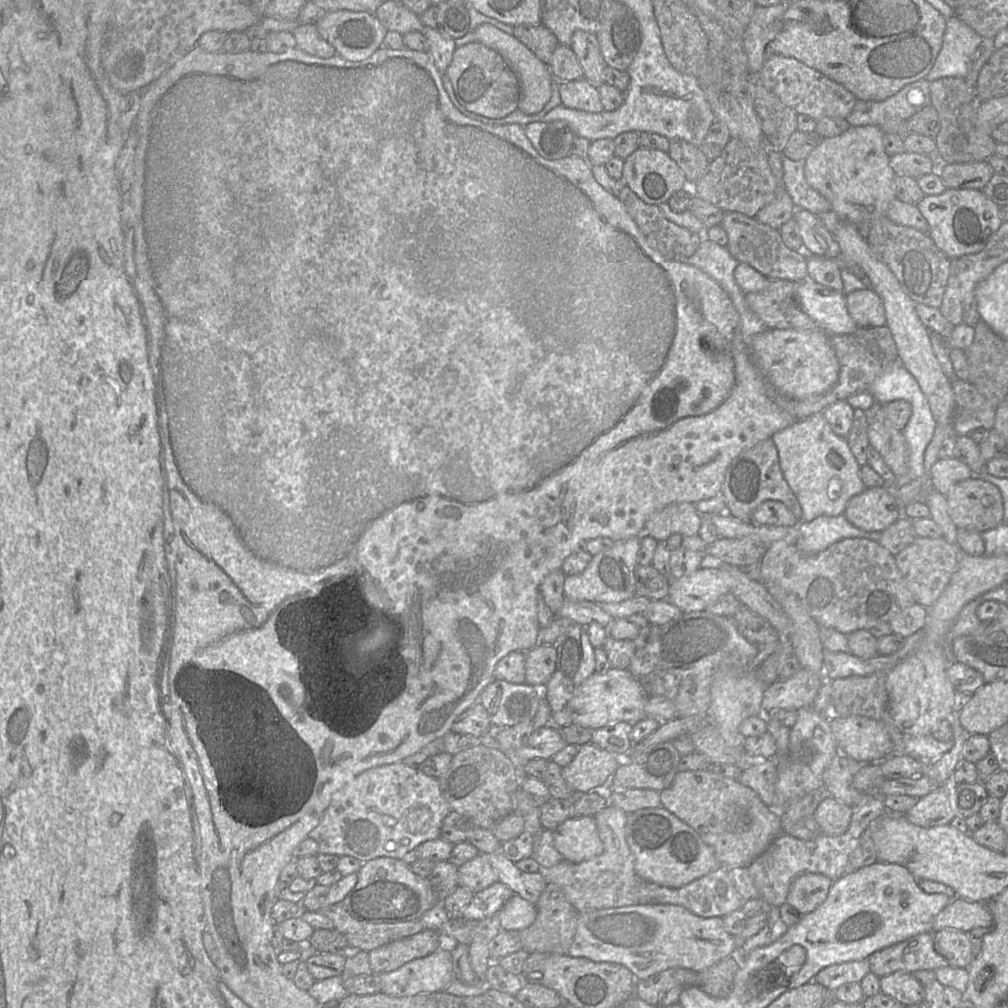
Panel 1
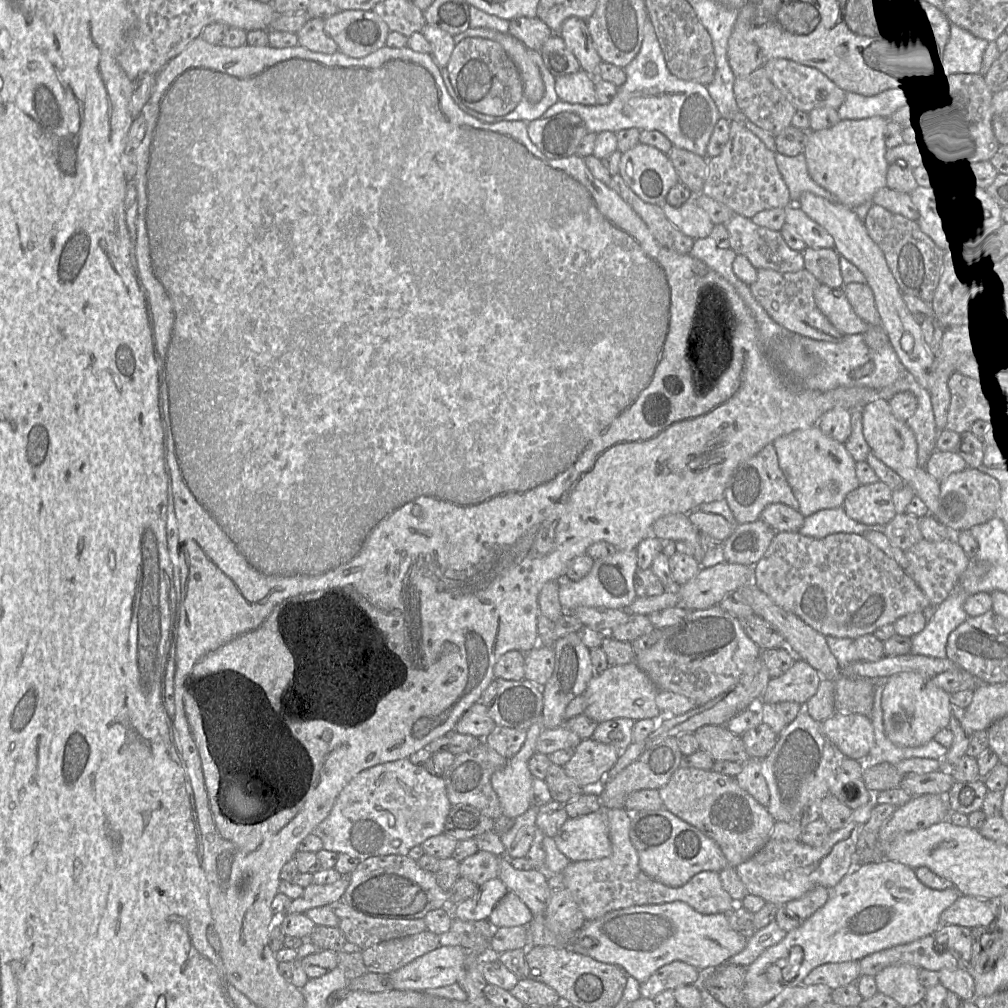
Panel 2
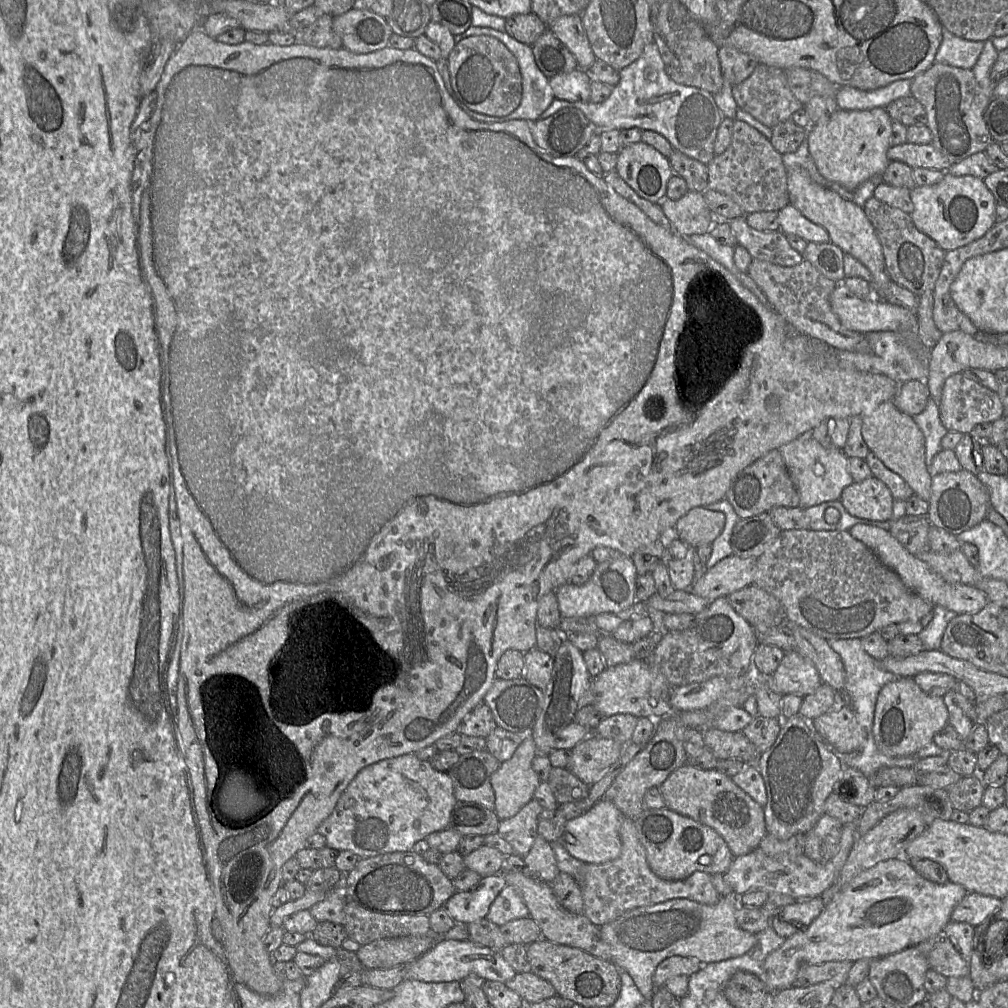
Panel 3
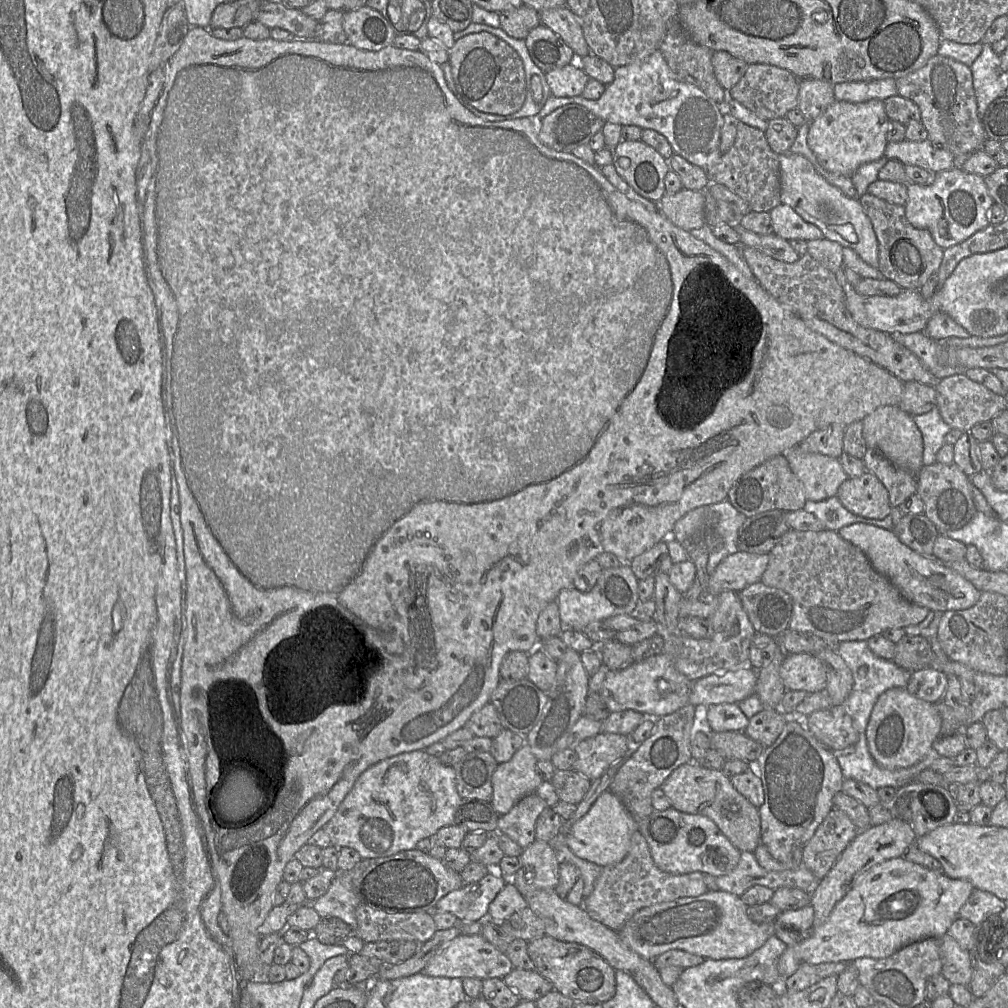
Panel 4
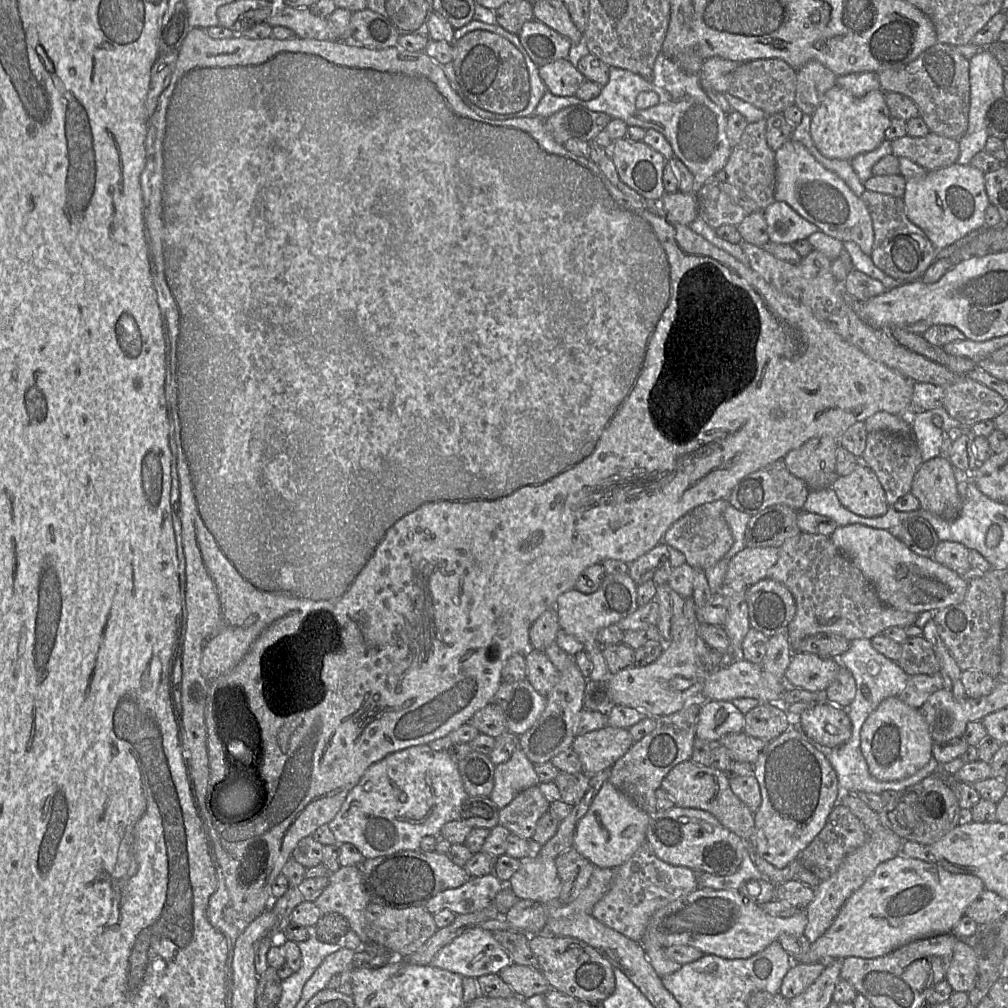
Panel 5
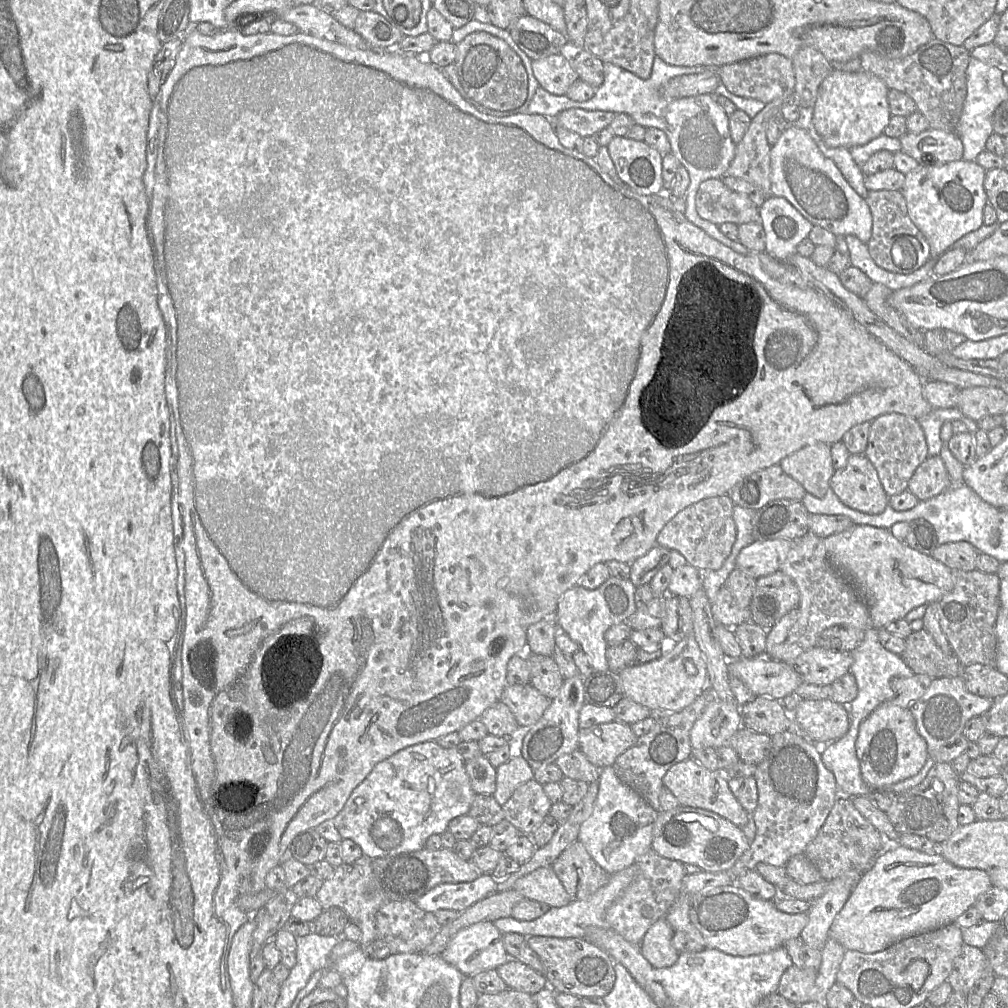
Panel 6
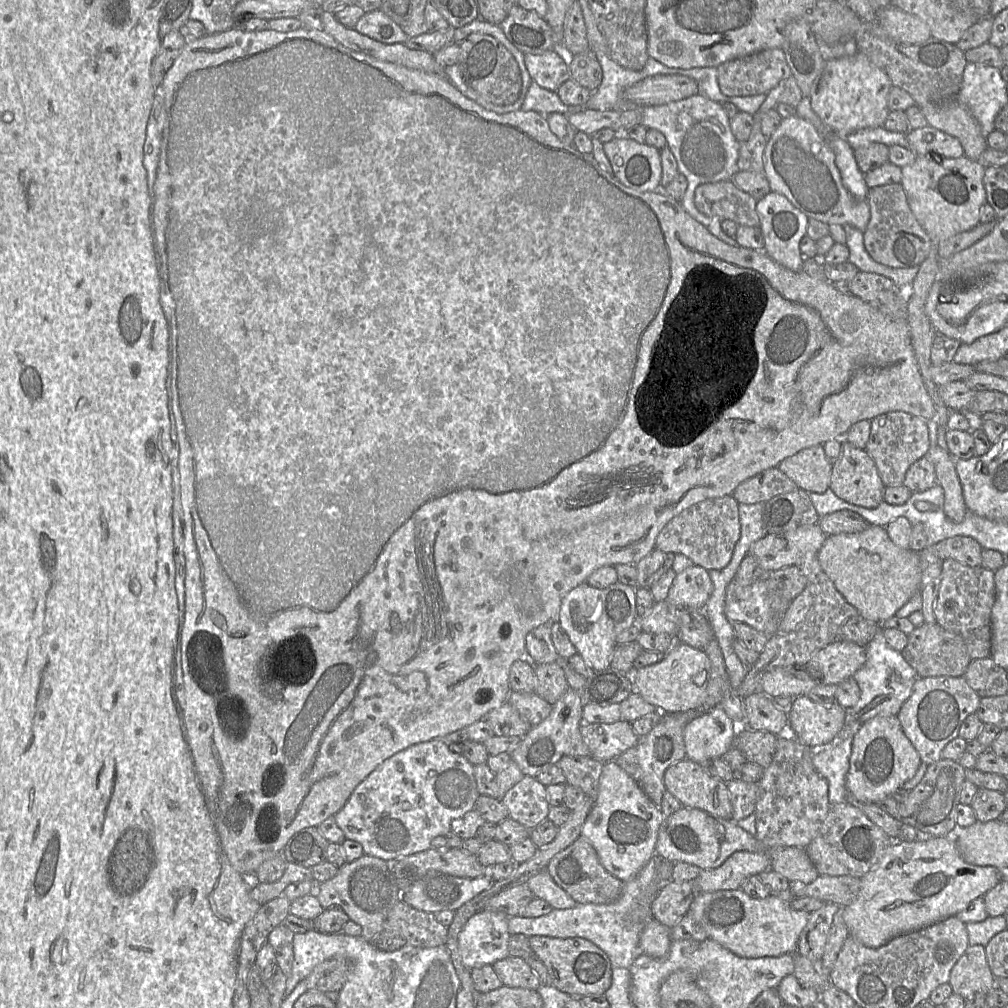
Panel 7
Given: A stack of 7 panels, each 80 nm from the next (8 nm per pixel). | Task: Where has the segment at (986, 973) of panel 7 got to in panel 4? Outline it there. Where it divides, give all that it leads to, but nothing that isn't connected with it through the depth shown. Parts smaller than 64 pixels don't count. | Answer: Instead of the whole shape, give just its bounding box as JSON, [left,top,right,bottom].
[939,933,972,986]

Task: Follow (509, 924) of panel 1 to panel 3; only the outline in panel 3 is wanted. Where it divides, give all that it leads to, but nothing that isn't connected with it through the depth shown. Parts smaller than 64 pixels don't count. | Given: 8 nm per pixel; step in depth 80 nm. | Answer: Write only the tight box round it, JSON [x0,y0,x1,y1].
[486,884,529,926]

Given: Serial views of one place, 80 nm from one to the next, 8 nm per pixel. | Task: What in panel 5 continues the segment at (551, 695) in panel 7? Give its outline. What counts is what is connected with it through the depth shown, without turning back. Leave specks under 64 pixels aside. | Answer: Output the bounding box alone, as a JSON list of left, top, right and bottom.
[524,648,560,696]

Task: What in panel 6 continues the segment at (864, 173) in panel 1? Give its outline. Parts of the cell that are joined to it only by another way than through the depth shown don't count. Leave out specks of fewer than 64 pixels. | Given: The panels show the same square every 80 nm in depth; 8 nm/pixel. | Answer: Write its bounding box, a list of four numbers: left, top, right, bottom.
[812,69,892,148]

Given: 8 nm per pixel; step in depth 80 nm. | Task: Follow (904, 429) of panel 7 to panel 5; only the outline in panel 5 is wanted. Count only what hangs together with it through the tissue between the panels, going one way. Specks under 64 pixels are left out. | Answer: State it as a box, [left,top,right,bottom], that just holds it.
[860,431,923,507]

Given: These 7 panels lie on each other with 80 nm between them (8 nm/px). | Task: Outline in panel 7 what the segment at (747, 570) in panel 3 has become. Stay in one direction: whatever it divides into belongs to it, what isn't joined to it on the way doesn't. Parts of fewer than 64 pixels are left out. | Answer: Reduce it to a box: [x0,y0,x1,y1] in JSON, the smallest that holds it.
[748,524,827,573]

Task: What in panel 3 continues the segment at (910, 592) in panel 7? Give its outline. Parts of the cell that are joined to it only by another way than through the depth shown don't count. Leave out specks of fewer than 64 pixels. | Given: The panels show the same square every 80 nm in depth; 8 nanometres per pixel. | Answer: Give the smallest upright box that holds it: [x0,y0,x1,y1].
[848,524,989,614]

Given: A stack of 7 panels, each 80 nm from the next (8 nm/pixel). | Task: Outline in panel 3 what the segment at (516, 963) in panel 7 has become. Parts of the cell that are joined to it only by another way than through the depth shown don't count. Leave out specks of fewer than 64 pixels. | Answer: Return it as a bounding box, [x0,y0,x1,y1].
[504,971,556,1003]

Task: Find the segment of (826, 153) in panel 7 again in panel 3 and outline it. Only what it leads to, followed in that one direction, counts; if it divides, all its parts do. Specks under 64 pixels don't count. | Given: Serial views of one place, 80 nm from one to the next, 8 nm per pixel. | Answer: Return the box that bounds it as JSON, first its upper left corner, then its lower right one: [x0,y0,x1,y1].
[787,168,891,288]

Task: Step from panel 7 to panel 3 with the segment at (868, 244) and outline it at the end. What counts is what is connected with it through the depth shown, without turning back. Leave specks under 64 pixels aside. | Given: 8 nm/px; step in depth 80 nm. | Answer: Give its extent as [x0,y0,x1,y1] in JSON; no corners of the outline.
[863,196,945,296]

